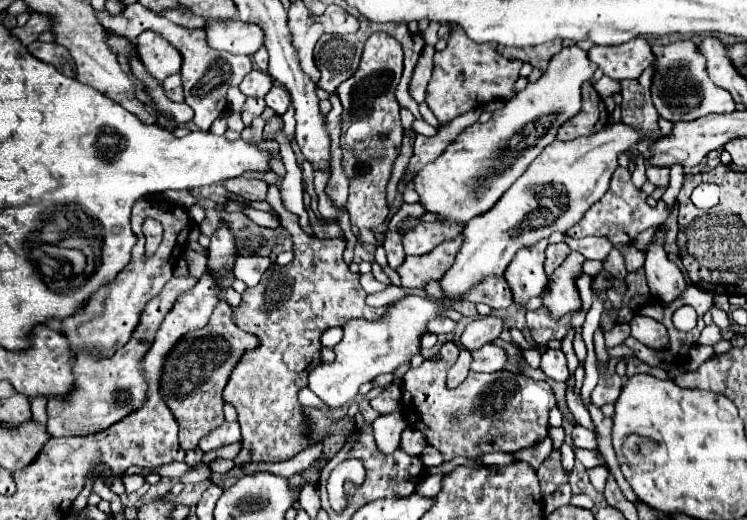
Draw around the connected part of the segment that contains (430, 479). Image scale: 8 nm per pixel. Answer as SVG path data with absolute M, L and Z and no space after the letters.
M435 473L435 475L427 475L425 479L419 481L417 493L423 497L435 497L441 491L441 481L443 481L445 473Z

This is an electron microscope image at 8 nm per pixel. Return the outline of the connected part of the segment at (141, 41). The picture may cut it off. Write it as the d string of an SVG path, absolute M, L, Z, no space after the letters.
M143 31L137 37L137 53L145 69L157 81L163 81L167 75L179 73L181 69L181 53L167 39L153 31Z

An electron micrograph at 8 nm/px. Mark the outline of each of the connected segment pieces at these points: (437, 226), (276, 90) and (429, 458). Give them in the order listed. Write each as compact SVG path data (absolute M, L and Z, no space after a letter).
M419 223L415 229L403 233L403 247L407 255L425 255L439 243L457 237L461 231L455 223Z
M273 85L269 95L265 97L265 105L271 107L277 115L283 115L289 109L289 103L291 103L291 97L285 91L285 87L281 87L281 85Z
M427 445L421 454L421 459L425 466L437 466L443 462L443 457L437 449Z

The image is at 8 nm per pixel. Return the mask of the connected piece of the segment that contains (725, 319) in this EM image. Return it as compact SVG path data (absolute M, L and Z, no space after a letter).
M713 306L711 308L712 320L721 329L727 330L731 328L731 322L726 312Z

